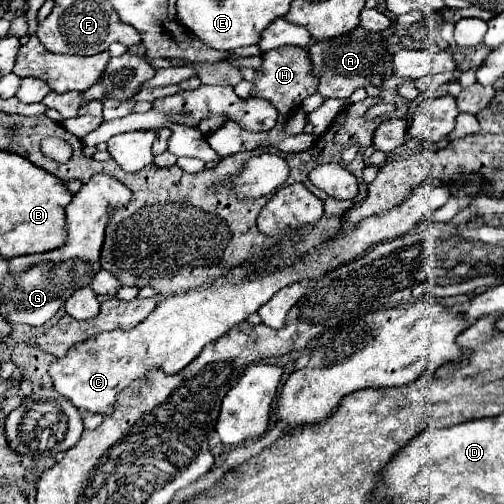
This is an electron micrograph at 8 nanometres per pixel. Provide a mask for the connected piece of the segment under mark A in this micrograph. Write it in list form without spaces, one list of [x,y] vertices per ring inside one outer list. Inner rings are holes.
[[[362,27],[354,29],[348,35],[338,39],[320,41],[310,45],[310,59],[312,59],[312,73],[320,79],[318,93],[326,99],[348,99],[358,87],[378,85],[380,79],[386,75],[382,57],[386,55],[388,47],[384,45],[384,37],[380,33],[366,33]]]

